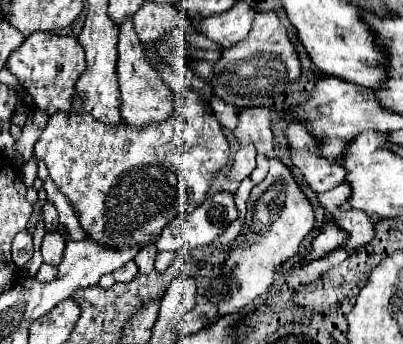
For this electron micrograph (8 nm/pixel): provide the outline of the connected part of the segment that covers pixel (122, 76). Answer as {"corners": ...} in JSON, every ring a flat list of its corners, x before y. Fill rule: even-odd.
{"corners":[[127,17,123,25,119,25,119,57,117,57,117,79,119,79,119,91,121,91,121,105,119,113,121,119,129,125,141,127,149,121,165,121,167,115,171,115,171,91,163,85,159,75,151,69,147,63,143,45,133,29,133,17]]}

